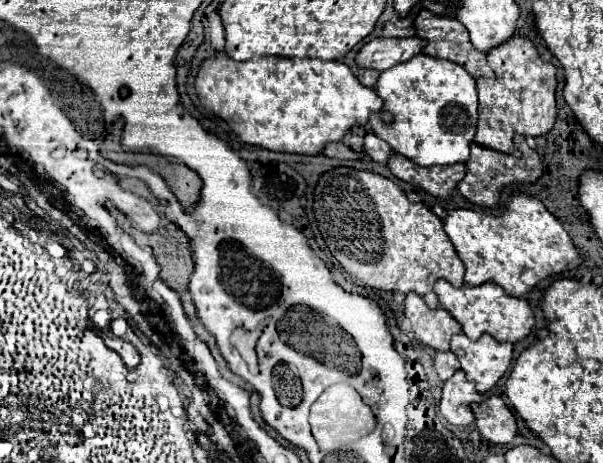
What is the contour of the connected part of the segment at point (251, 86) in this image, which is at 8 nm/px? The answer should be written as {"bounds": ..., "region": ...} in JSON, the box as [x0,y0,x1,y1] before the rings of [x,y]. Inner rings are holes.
{"bounds":[195,52,383,154],"region":[[[215,52],[201,62],[195,90],[199,102],[223,118],[243,142],[295,154],[319,154],[327,142],[341,140],[349,128],[367,124],[369,114],[383,108],[375,90],[353,78],[347,64],[321,58],[261,56],[237,62]]]}

